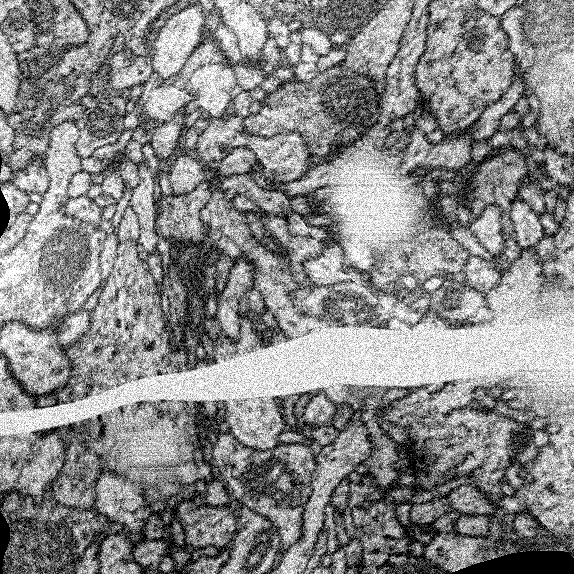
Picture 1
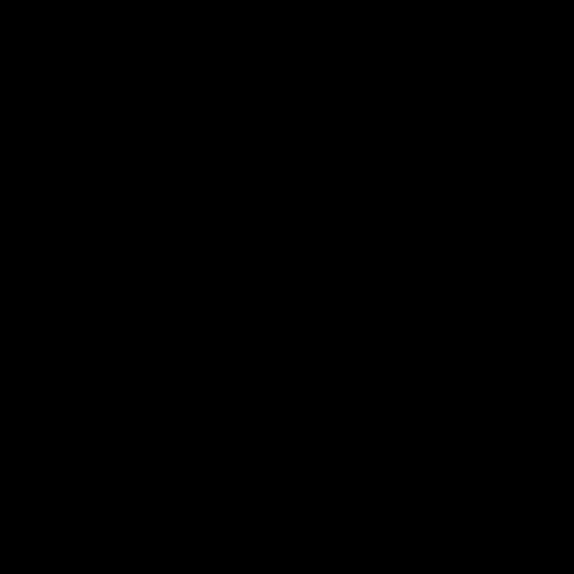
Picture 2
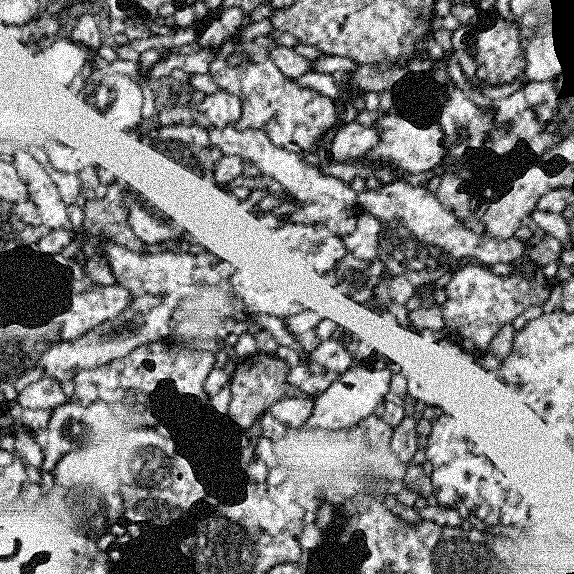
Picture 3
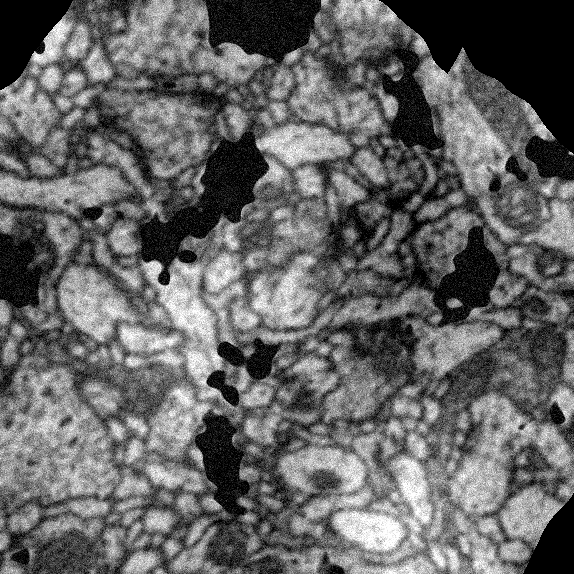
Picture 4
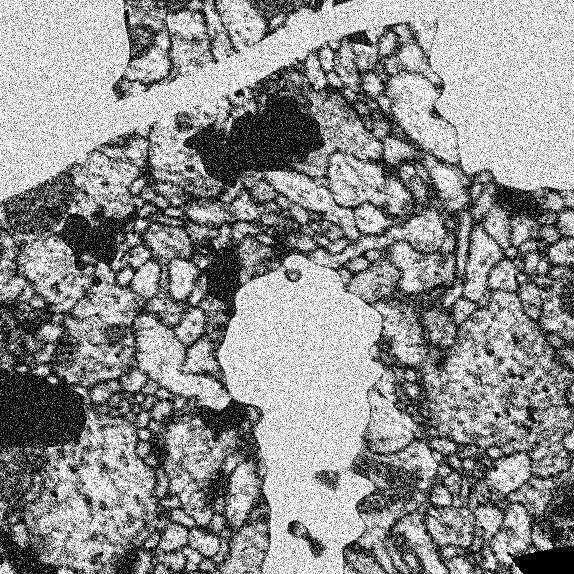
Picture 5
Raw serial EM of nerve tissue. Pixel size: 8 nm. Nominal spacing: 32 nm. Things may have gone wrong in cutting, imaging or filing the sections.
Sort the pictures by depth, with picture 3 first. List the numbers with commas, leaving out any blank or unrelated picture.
3, 4, 1, 5

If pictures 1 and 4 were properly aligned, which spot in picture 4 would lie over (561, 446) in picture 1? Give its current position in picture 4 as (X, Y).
(210, 57)

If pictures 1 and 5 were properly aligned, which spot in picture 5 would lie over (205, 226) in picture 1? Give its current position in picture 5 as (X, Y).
(395, 285)

